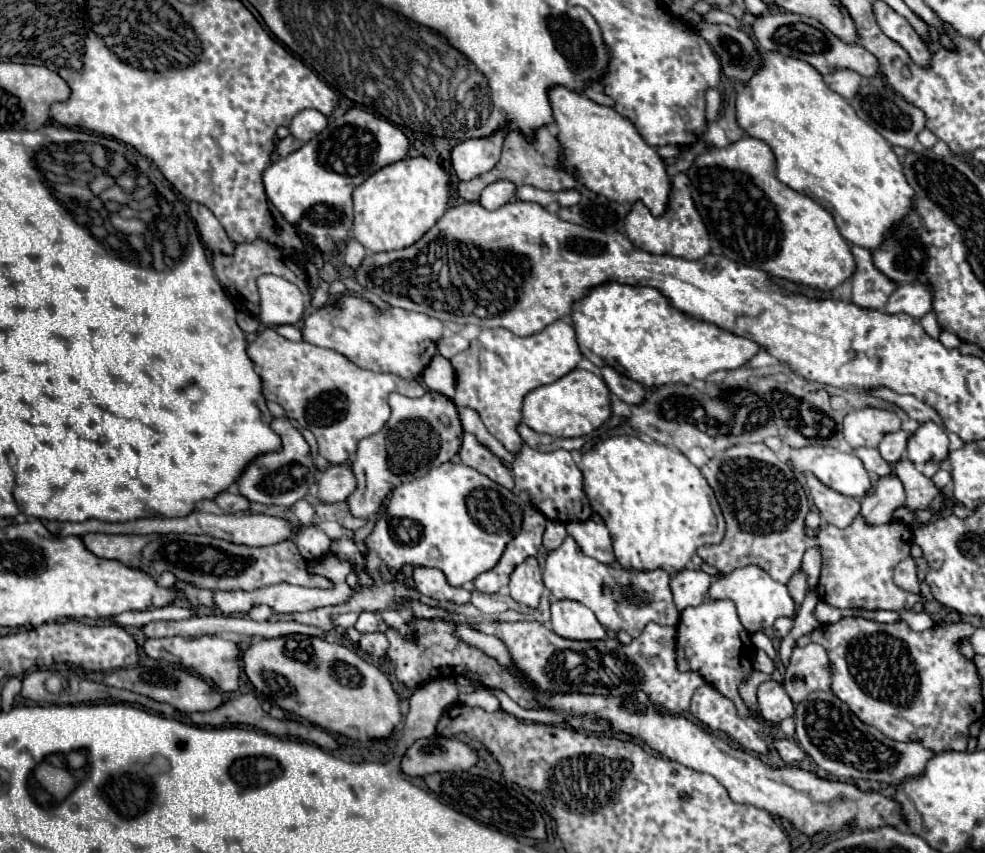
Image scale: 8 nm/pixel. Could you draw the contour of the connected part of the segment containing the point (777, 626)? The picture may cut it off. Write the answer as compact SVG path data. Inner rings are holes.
M778 618L778 620L774 622L774 636L784 638L784 636L792 630L792 622L794 622L794 620L790 620L790 618Z

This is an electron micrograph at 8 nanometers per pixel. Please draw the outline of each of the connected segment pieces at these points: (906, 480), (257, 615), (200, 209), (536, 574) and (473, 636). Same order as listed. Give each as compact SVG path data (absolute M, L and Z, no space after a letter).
M910 460L898 462L898 478L904 484L906 490L906 502L904 508L910 512L926 510L934 496L940 492L930 478L926 478Z
M254 606L250 612L246 612L248 618L258 620L258 622L262 622L262 620L270 620L274 614L276 614L276 612L274 612L270 606Z
M190 202L188 210L190 210L190 216L194 218L194 222L198 224L198 232L200 232L202 242L206 244L206 248L208 250L220 250L220 254L232 254L234 244L228 240L224 228L214 218L214 214L198 202Z
M528 558L522 564L518 564L510 576L510 596L528 606L536 608L540 602L540 596L544 592L544 582L542 582L542 572L538 566L536 558Z
M458 622L456 636L458 636L460 640L464 640L466 644L476 646L476 648L480 648L482 652L486 652L488 656L496 658L502 666L508 666L508 668L512 666L512 662L510 662L510 656L508 656L508 650L506 650L504 642L502 642L502 640L498 640L496 636L488 636L488 634L476 632L476 630L472 630L466 622Z

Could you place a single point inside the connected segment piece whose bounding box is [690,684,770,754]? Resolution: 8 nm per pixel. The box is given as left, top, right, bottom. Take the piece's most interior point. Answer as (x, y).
(708, 706)

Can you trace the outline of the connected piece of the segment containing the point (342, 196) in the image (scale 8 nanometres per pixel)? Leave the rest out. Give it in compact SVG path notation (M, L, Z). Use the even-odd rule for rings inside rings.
M352 108L340 118L330 118L328 126L300 150L272 162L262 174L262 184L268 200L278 208L284 220L306 234L308 242L312 242L318 252L330 254L340 242L346 240L348 232L352 230L352 190L380 168L404 160L408 148L408 138L394 124L384 118L376 118L374 114L368 114L360 108Z

